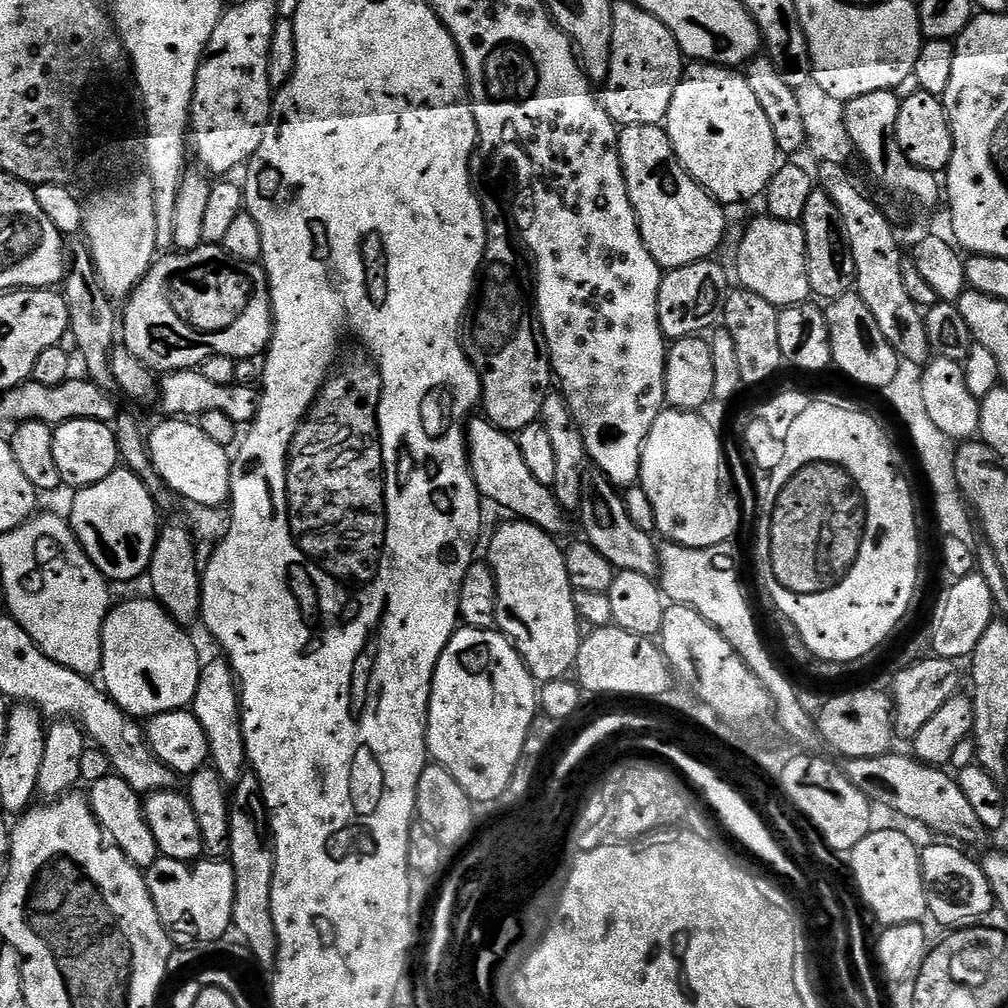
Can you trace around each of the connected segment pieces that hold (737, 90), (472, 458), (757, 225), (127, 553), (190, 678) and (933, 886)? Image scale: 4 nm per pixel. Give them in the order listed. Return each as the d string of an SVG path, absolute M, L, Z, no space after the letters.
M692 62L685 67L674 98L670 98L666 131L680 165L724 206L752 200L759 192L761 195L778 167L774 130L770 130L770 122L758 98L754 98L750 86L746 86L743 75L728 66Z
M487 418L469 419L466 425L468 441L468 465L472 467L472 477L481 497L500 508L505 508L509 517L525 520L538 526L544 532L559 534L564 528L565 505L556 501L551 488L542 486L534 474L530 474L522 458L520 441L515 435L503 432Z
M761 214L749 228L743 229L740 245L734 254L739 287L766 298L766 302L781 310L809 303L812 287L803 223L775 220L773 216Z
M118 466L102 482L94 482L90 486L79 489L72 500L72 509L66 512L66 519L72 525L72 533L78 538L84 552L94 562L94 566L109 581L136 580L148 571L148 564L152 561L158 523L156 524L156 500L153 489L144 485L144 480L138 478L130 469Z
M154 598L124 600L104 619L102 630L102 687L122 711L133 718L151 718L163 712L178 712L191 705L198 690L202 667L200 652L188 637L189 629L178 623Z
M955 843L928 844L920 848L920 865L924 890L928 900L928 916L940 924L948 926L964 926L976 922L979 916L987 914L994 908L992 887L986 878L983 867L976 864Z

